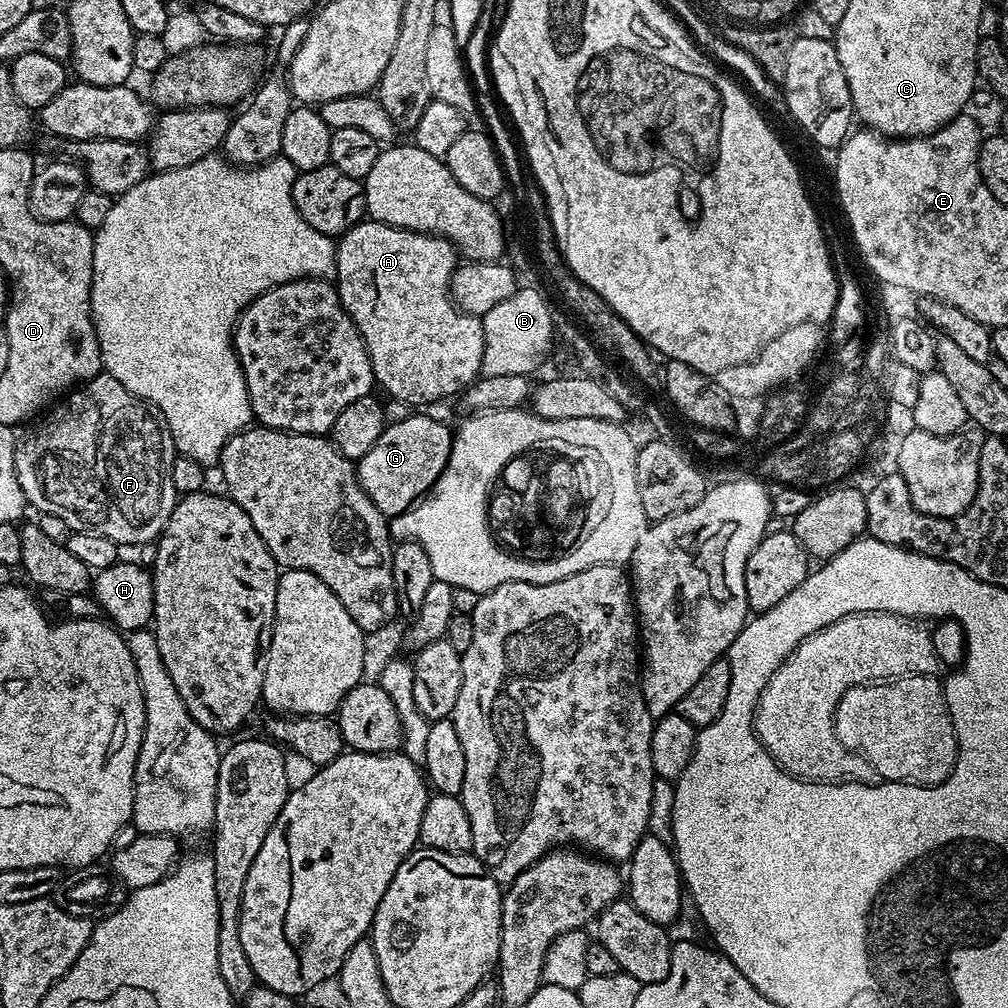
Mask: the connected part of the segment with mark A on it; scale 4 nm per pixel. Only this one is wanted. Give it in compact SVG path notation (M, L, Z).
M371 218L356 224L339 237L334 280L338 285L340 301L344 303L344 309L352 317L368 348L375 383L379 387L381 384L396 400L427 406L435 400L447 400L463 393L481 375L481 317L459 311L448 295L450 279L457 267L455 255L453 245L438 236L391 228Z

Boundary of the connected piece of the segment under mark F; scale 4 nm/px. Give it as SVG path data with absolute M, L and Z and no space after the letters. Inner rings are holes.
M101 374L69 391L40 422L22 440L16 454L16 477L29 505L41 504L41 509L55 510L69 525L105 532L120 546L144 544L161 535L161 525L152 523L160 512L164 484L166 488L166 466L164 470L164 460L160 457L165 437L161 421L145 401L126 390L118 378Z

